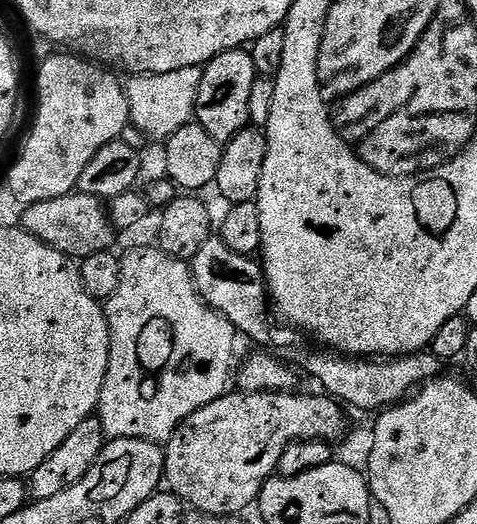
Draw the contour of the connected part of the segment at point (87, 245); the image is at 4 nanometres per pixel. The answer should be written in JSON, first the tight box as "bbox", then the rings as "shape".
{"bbox":[22,190,118,262],"shape":[[[79,190],[62,198],[50,198],[50,202],[34,202],[23,209],[22,227],[46,246],[58,250],[79,262],[90,258],[90,254],[102,254],[113,247],[118,233],[108,217],[105,201]]]}

